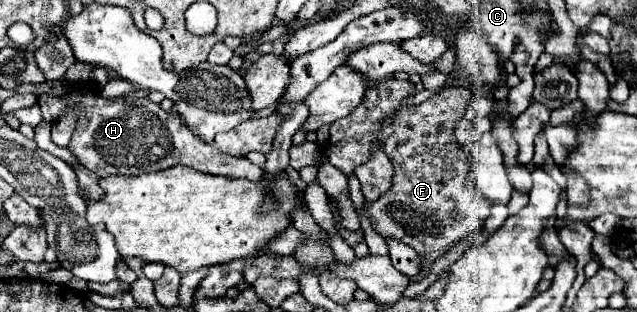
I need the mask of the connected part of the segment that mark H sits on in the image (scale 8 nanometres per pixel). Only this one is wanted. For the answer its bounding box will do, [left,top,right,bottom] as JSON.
[66,87,262,181]

